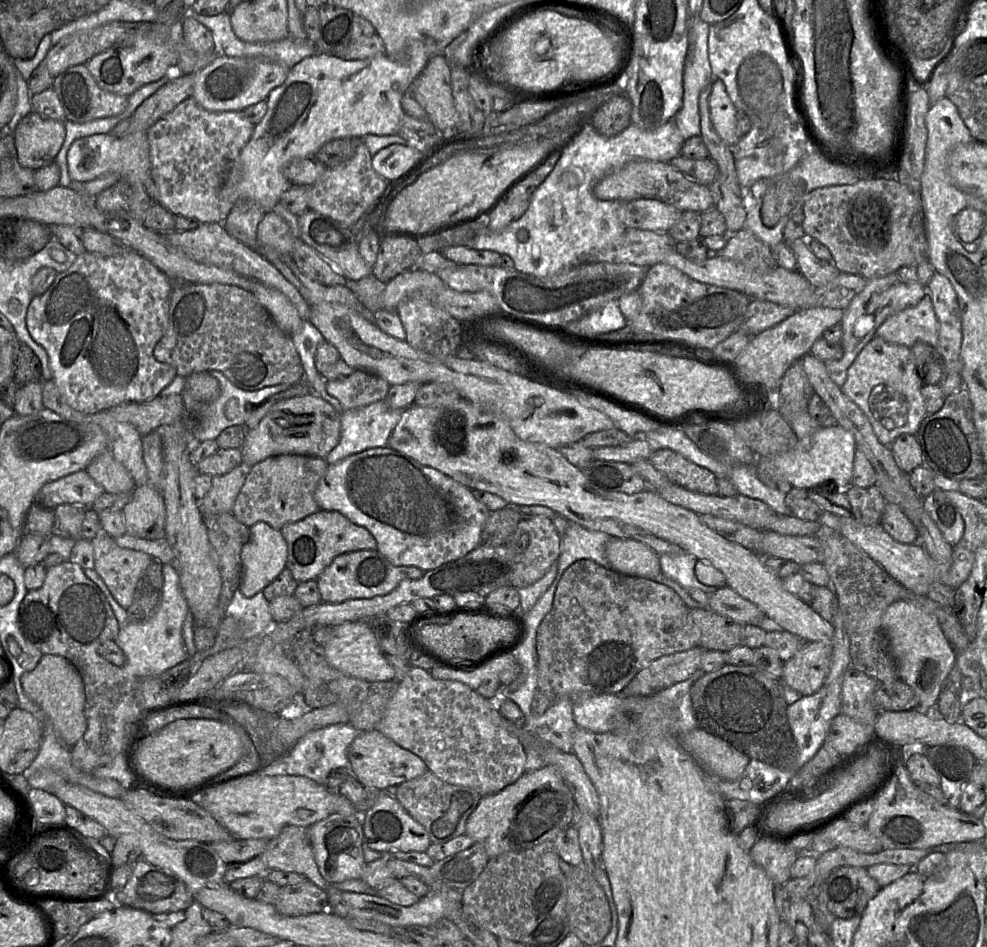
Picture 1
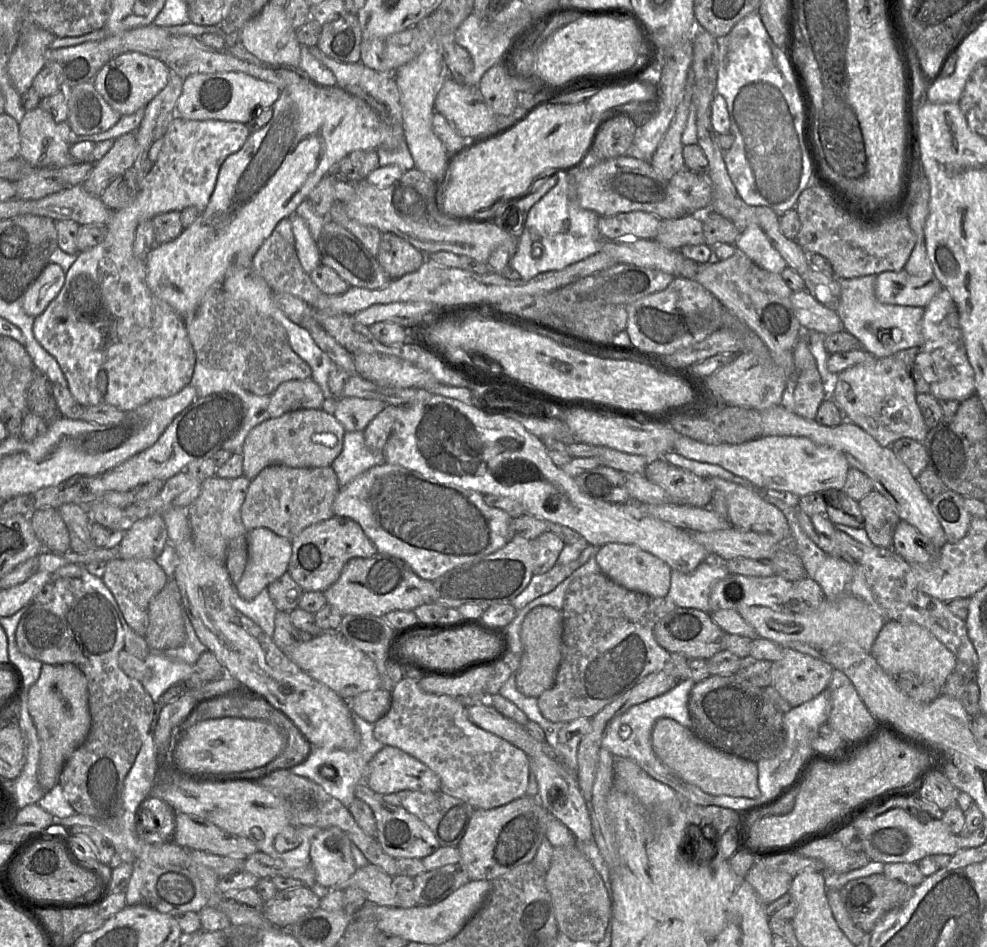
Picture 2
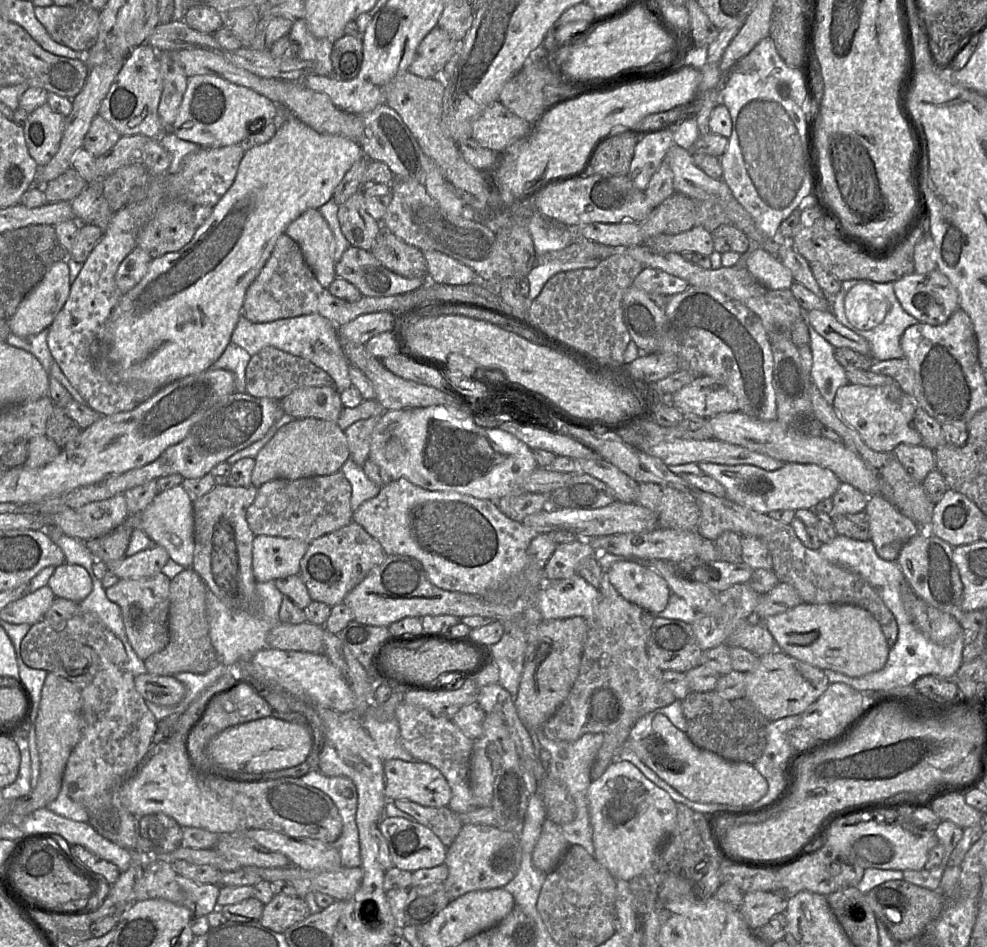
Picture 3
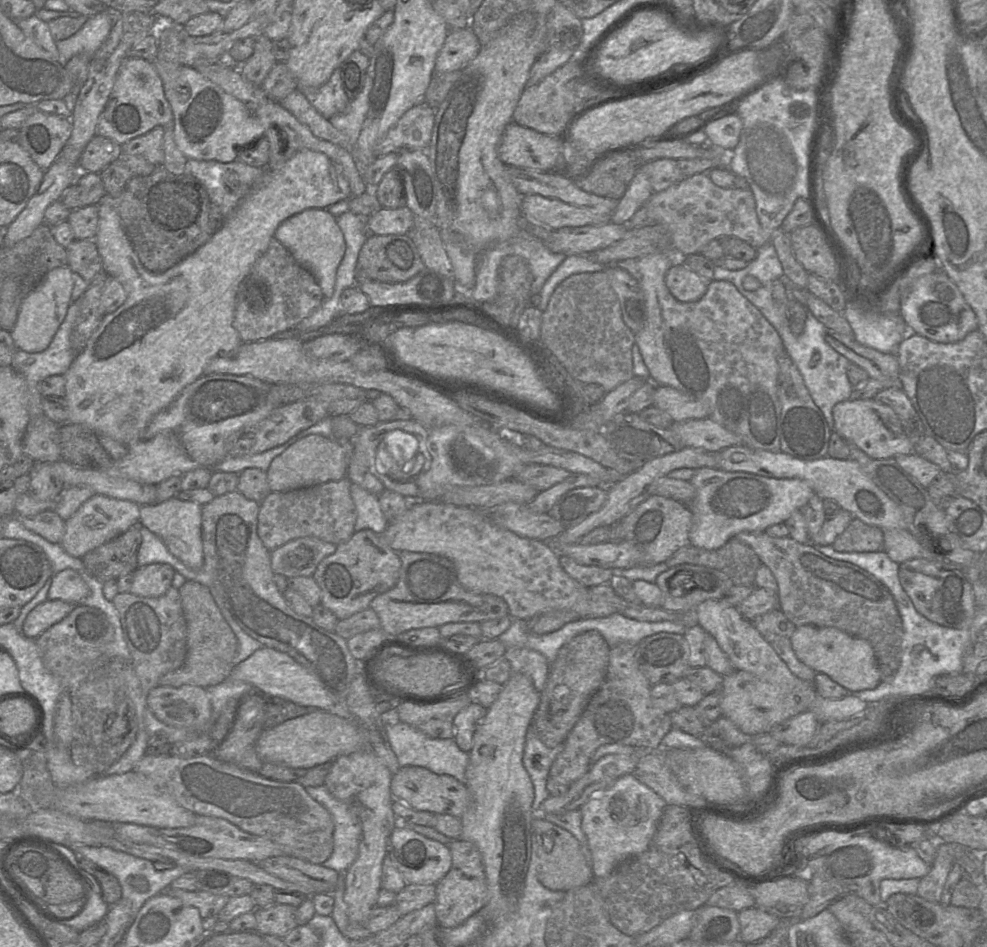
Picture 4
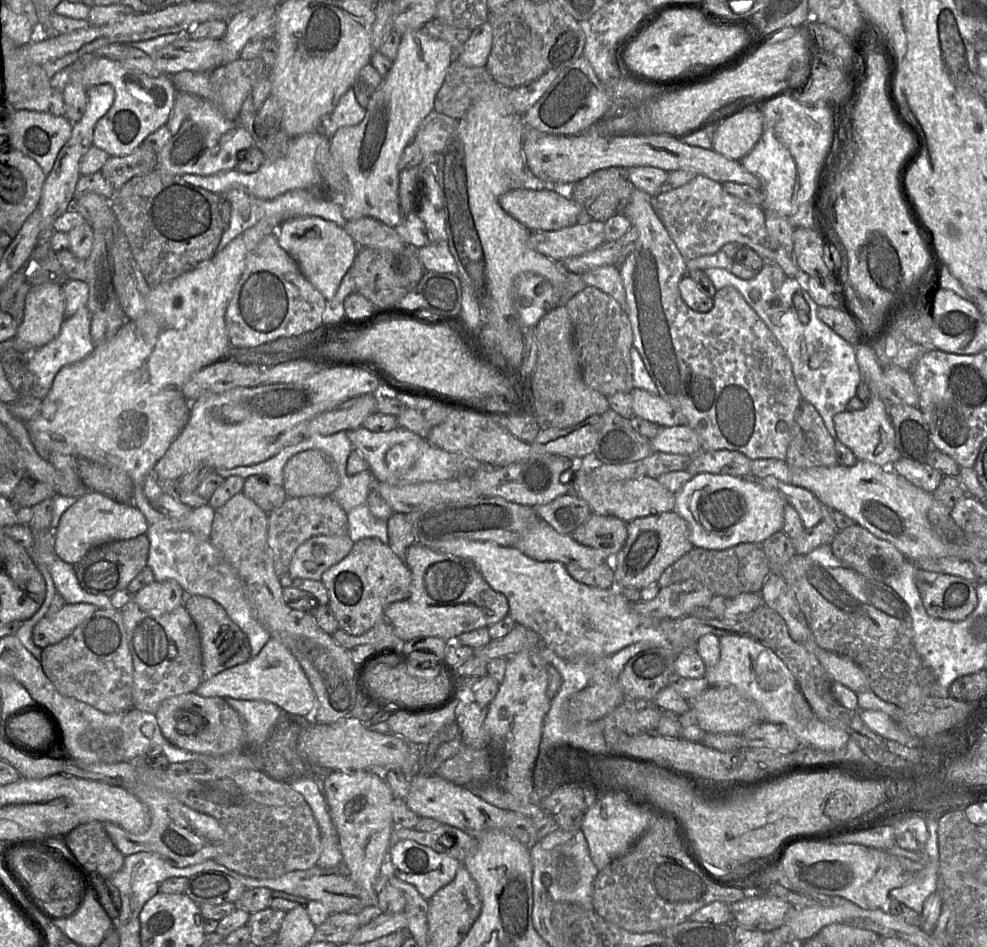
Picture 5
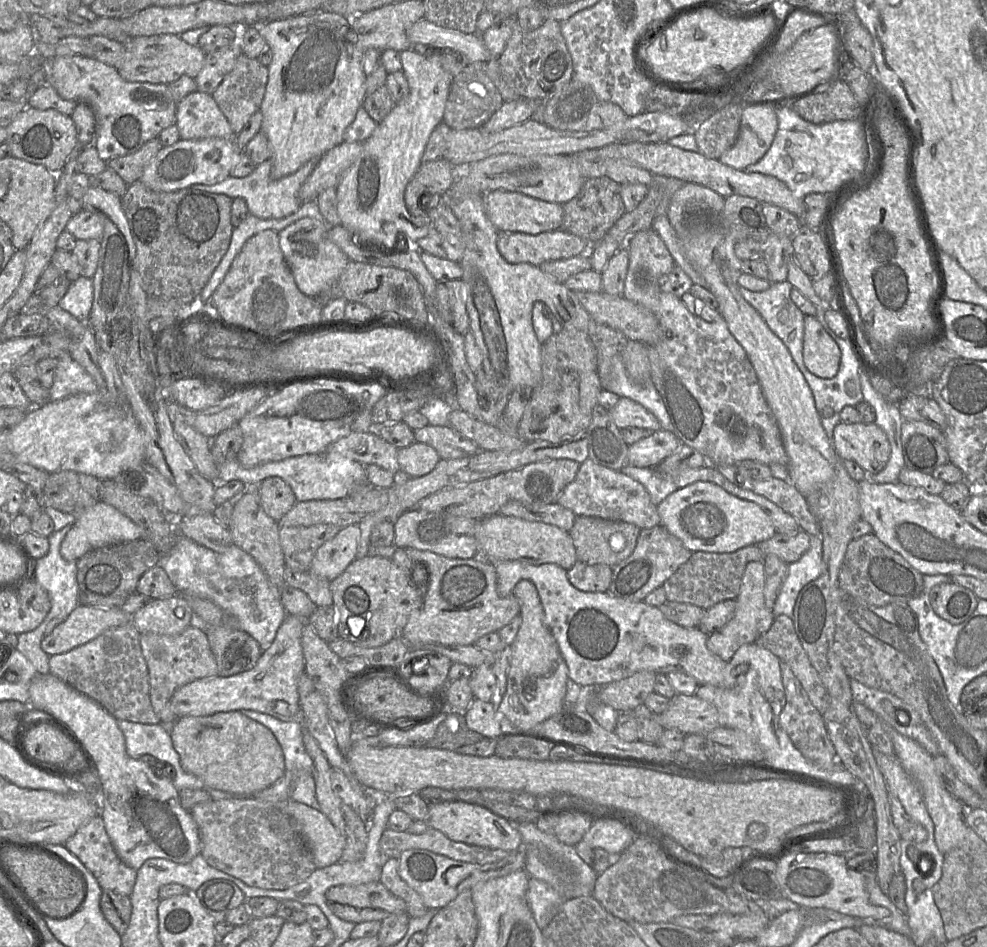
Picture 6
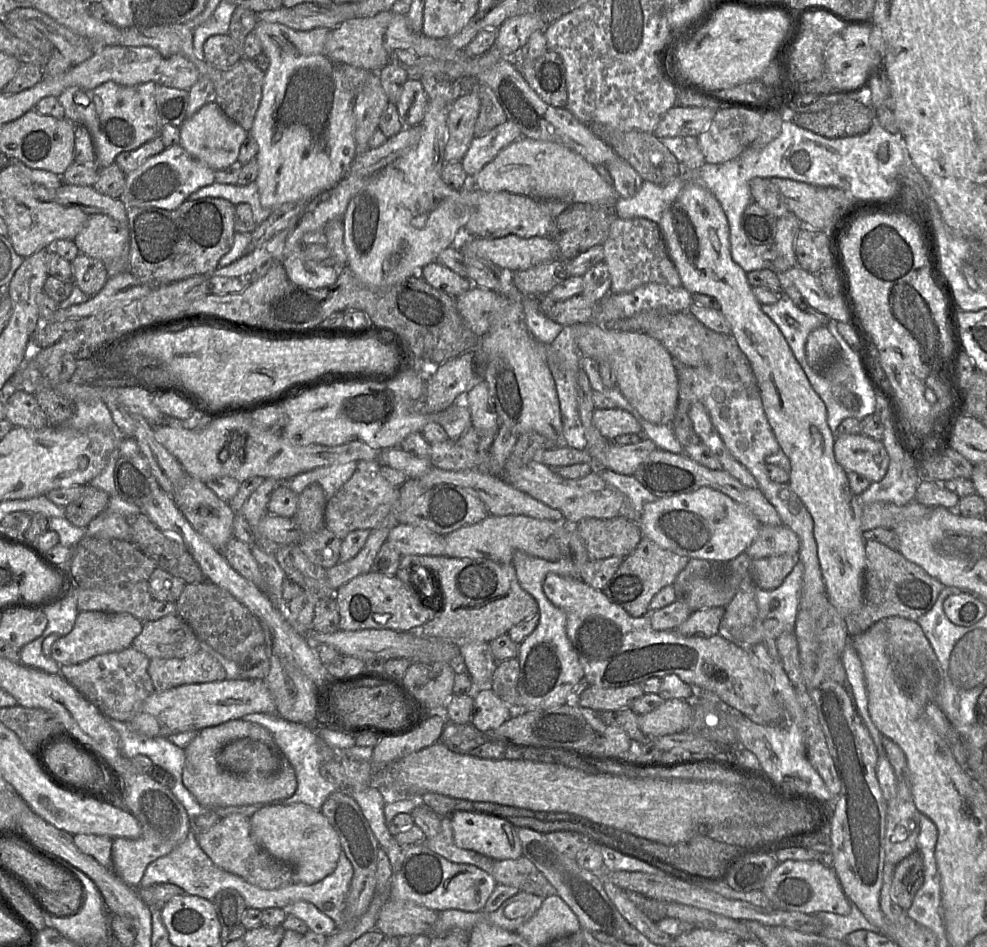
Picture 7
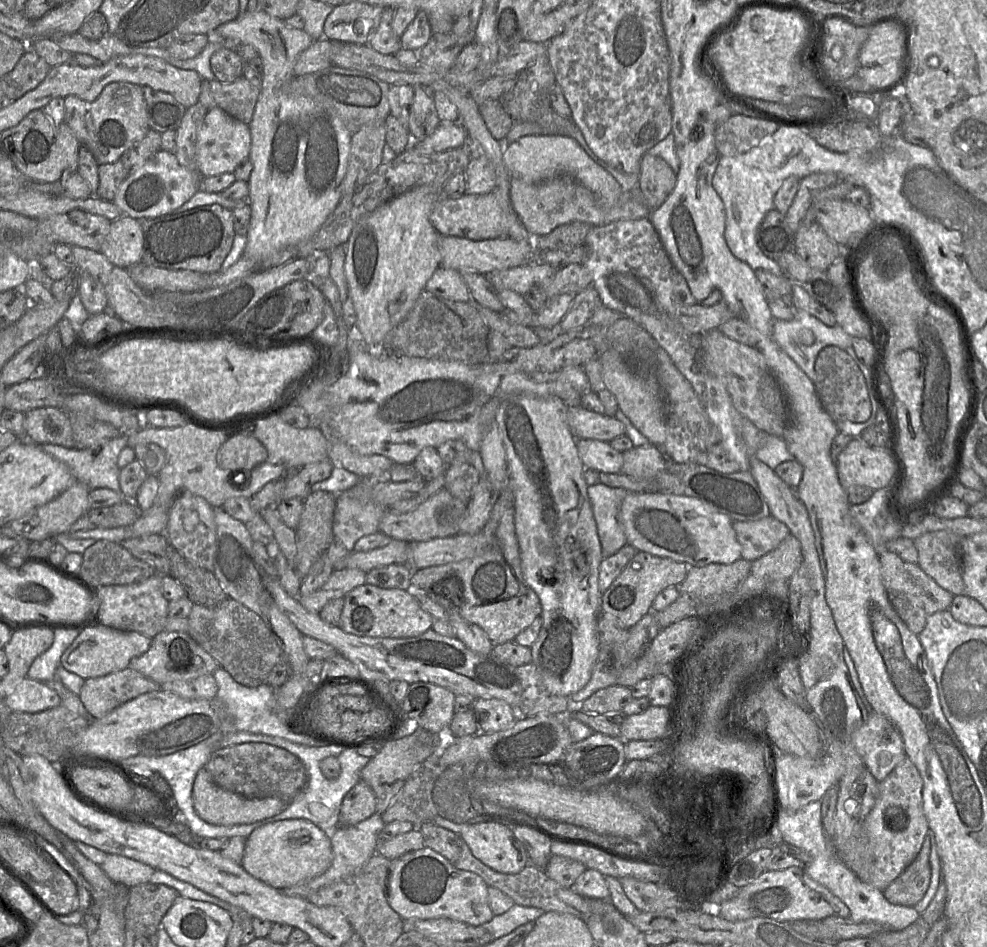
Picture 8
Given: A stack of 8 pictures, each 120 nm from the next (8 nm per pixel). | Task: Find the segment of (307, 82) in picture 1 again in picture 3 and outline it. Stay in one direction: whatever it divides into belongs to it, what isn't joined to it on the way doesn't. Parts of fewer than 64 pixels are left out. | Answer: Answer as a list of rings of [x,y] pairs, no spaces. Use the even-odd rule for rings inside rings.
[[[289,113],[284,123],[277,128],[271,140],[253,146],[244,152],[232,185],[218,203],[213,206],[209,218],[202,225],[199,225],[191,241],[176,252],[170,252],[152,259],[142,279],[132,289],[121,295],[118,304],[100,330],[98,339],[94,344],[94,364],[98,374],[113,383],[162,388],[178,379],[210,369],[232,342],[232,334],[241,317],[246,291],[269,258],[278,237],[284,232],[286,226],[302,213],[309,209],[318,210],[323,204],[329,202],[332,199],[334,189],[349,168],[364,157],[363,149],[357,142],[339,135],[319,133],[304,124],[292,113]]]

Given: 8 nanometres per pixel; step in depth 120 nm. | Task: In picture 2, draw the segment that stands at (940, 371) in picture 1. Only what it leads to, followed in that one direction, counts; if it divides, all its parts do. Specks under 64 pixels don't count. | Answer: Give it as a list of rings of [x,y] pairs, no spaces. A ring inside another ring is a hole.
[[[912,347],[898,352],[894,357],[906,365],[917,394],[930,394],[930,384],[936,379],[935,363],[931,355],[919,347]]]

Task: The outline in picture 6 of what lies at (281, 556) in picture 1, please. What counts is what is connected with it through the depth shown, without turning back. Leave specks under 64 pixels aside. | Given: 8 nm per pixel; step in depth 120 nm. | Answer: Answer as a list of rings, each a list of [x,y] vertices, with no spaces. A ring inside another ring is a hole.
[[[358,525],[341,528],[334,538],[318,549],[309,572],[329,581],[340,576],[356,559],[360,537]]]

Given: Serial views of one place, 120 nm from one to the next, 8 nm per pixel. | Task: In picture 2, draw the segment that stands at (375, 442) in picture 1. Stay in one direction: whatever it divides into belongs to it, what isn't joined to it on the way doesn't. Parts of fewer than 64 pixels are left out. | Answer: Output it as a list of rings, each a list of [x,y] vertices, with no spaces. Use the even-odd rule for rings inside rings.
[[[346,431],[343,450],[331,467],[344,486],[384,461],[383,452],[373,452],[366,445],[364,431]]]

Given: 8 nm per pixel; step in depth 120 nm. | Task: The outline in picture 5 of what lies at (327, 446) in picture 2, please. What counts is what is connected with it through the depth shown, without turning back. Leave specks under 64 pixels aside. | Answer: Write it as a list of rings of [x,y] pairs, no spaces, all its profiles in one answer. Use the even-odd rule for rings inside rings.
[[[320,450],[295,454],[283,470],[283,489],[288,497],[331,495],[338,486],[334,465]]]

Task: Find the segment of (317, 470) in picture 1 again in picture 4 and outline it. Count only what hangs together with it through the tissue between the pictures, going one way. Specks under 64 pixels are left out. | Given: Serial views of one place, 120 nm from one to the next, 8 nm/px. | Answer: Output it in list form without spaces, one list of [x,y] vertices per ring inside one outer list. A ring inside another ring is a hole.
[[[344,477],[306,488],[272,491],[260,504],[257,534],[271,552],[300,537],[316,537],[336,545],[347,541],[355,532],[356,508],[350,493],[351,481]]]

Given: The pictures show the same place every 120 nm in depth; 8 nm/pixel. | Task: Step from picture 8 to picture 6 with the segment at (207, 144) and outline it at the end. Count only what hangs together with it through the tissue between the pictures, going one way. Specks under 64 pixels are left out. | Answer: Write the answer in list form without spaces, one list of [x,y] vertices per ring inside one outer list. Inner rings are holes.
[[[199,91],[178,103],[176,125],[184,140],[216,137],[235,141],[237,136],[213,97]]]

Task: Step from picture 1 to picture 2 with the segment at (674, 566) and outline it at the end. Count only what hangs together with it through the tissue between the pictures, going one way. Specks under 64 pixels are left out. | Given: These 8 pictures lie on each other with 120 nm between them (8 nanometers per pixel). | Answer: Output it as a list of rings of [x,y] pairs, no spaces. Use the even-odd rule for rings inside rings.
[[[702,562],[693,572],[671,570],[668,599],[674,607],[709,611],[709,599],[714,585],[728,575],[725,565]]]

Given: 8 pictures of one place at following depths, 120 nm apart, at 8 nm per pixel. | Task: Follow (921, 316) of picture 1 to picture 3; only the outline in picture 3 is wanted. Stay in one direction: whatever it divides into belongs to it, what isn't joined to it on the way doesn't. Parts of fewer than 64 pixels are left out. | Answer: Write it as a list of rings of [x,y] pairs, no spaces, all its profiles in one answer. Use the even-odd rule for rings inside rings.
[[[847,280],[830,300],[830,311],[844,326],[867,340],[870,357],[875,361],[891,360],[904,356],[900,345],[904,331],[918,323],[898,301],[892,282],[879,283],[869,280]]]

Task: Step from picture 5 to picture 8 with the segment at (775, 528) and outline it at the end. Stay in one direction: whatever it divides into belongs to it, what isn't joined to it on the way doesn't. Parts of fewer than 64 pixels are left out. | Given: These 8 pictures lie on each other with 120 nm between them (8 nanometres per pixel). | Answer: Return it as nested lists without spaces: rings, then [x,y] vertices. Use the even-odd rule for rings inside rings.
[[[629,492],[618,513],[619,524],[637,551],[670,558],[693,567],[731,564],[742,558],[733,521],[702,500],[685,495]]]

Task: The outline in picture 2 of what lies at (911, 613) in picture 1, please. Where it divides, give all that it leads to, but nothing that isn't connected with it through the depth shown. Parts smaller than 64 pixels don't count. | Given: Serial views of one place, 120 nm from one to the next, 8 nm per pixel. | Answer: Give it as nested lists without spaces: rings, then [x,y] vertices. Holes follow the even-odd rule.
[[[895,621],[884,624],[869,655],[893,677],[898,677],[902,673],[912,673],[927,683],[933,683],[939,689],[944,687],[957,662],[948,648],[927,629],[917,624],[902,624]]]

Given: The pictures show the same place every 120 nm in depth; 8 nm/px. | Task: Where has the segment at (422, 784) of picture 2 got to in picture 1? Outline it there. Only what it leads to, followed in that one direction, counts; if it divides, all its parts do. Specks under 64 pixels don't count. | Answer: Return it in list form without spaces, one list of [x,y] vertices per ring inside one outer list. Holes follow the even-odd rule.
[[[376,729],[360,731],[347,750],[352,774],[371,791],[384,791],[389,787],[416,779],[428,770],[424,761],[414,753],[400,747]]]

